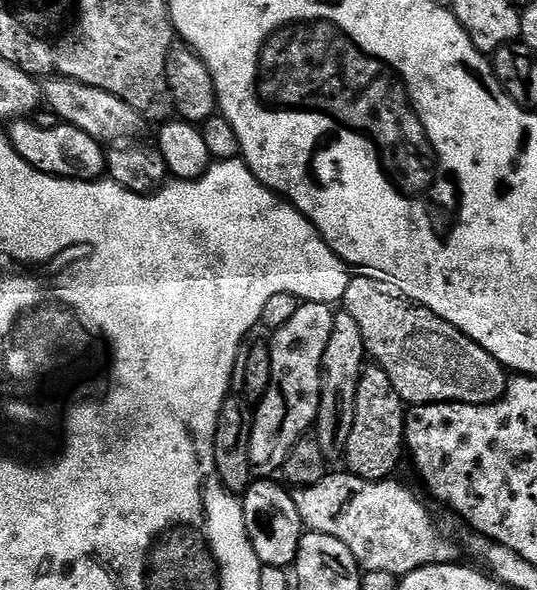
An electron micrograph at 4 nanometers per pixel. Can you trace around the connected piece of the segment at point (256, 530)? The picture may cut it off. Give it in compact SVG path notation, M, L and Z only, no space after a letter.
M257 479L243 494L241 506L247 523L247 535L251 539L251 547L255 547L255 555L262 566L270 565L276 569L288 570L297 560L303 532L299 509L295 507L292 494L284 484L276 485L273 479Z

